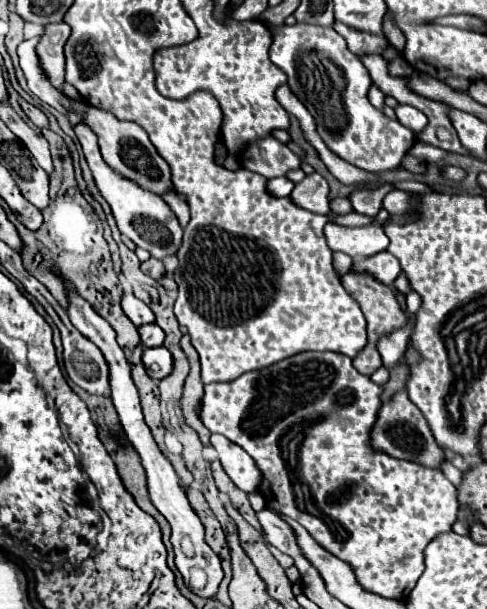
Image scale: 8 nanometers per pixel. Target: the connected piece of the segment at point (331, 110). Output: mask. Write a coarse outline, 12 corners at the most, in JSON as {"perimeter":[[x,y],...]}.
{"perimeter":[[271,32],[271,62],[327,148],[399,166],[415,134],[373,108],[343,36]]}

